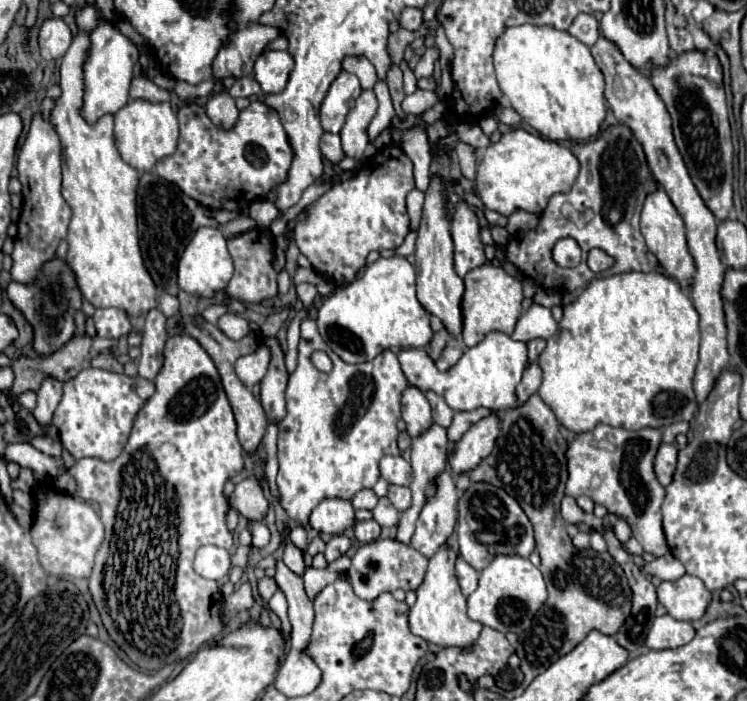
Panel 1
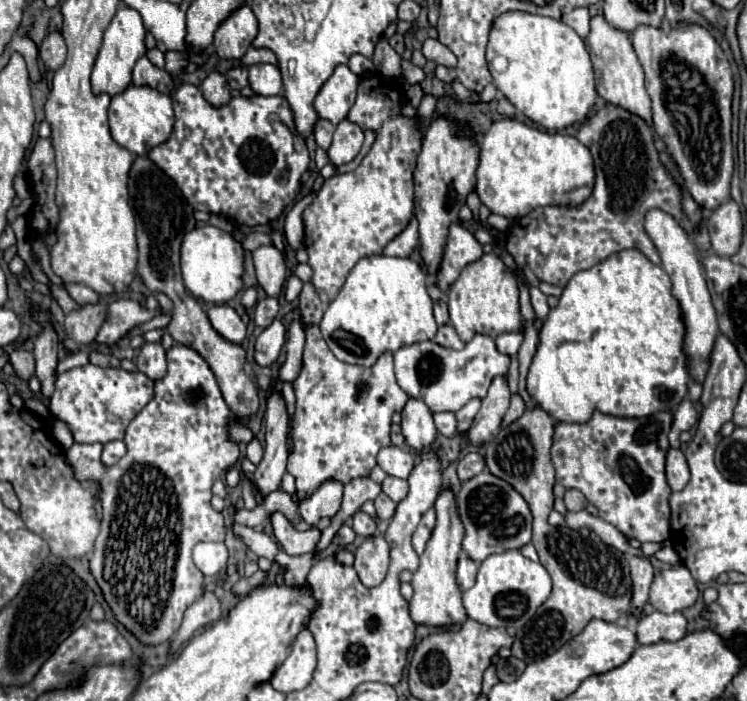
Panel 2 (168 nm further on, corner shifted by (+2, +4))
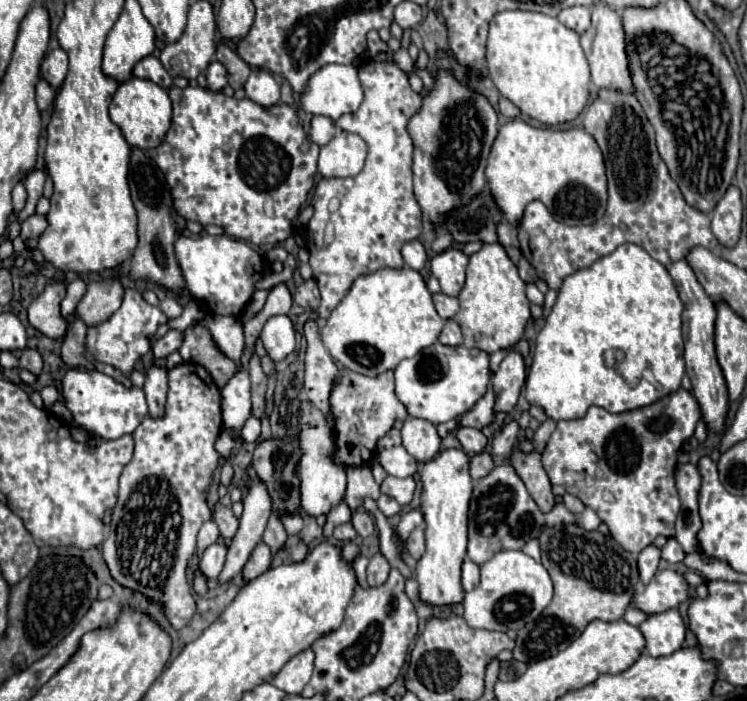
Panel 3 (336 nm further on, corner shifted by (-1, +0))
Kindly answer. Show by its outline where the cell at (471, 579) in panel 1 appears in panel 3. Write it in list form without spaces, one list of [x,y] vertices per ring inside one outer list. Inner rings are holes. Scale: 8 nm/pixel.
[[[465,559],[465,563],[463,563],[463,589],[473,591],[473,587],[477,587],[477,583],[479,583],[479,565],[473,563],[471,559]]]

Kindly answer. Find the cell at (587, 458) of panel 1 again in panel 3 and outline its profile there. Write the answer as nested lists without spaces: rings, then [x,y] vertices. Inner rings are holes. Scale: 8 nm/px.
[[[685,389],[637,411],[609,413],[591,407],[583,419],[557,423],[543,449],[543,465],[551,483],[563,485],[591,507],[625,551],[639,553],[655,537],[675,535],[675,517],[681,509],[673,477],[677,451],[693,435],[699,417],[699,403]]]

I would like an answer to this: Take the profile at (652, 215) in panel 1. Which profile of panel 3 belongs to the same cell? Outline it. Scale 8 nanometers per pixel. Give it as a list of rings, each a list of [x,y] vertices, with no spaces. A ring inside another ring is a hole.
[[[687,259],[675,261],[669,267],[669,275],[679,291],[679,297],[683,301],[683,339],[685,339],[685,367],[687,367],[687,375],[693,383],[693,395],[701,405],[701,415],[707,423],[707,427],[711,431],[721,431],[725,425],[725,415],[729,409],[729,399],[727,399],[727,387],[725,387],[725,379],[721,373],[721,367],[717,363],[715,357],[715,319],[717,319],[717,309],[713,305],[713,301],[709,299],[709,295],[705,293],[705,289],[701,287],[701,283],[697,281],[691,265],[687,263]]]

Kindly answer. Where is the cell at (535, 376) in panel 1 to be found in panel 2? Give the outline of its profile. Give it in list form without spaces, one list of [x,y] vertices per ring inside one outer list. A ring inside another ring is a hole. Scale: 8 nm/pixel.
[[[512,395],[510,399],[510,407],[502,419],[502,427],[508,427],[510,423],[514,423],[514,419],[518,419],[524,413],[524,401],[520,395]]]

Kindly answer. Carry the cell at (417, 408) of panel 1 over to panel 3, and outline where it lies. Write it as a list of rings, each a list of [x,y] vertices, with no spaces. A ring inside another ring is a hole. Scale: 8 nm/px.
[[[407,417],[401,429],[403,447],[419,461],[425,463],[433,459],[441,449],[441,437],[437,427],[419,417]]]

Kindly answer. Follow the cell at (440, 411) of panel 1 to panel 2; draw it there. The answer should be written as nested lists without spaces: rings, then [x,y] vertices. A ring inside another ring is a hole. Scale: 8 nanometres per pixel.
[[[434,413],[434,423],[436,423],[436,429],[444,437],[456,437],[458,435],[456,415],[454,413]]]

